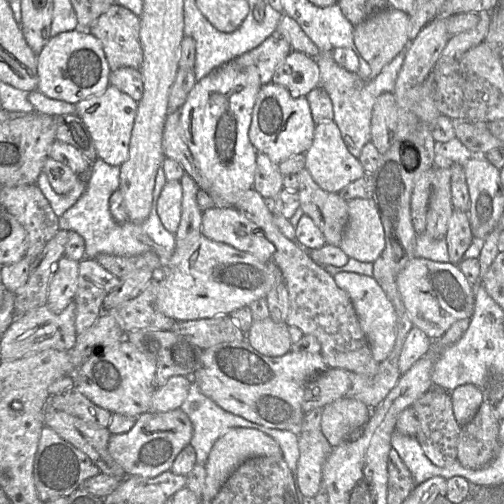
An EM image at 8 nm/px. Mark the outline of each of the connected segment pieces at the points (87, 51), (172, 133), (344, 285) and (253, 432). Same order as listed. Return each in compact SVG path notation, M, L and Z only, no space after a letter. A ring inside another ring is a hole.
M77 28L50 37L37 55L37 90L51 99L77 104L103 92L109 85L110 72L99 40L88 30Z
M180 110L168 114L164 127L162 146L165 157L177 161L183 167L185 174L195 181L199 190L210 195L209 183L200 173L185 142L180 123Z
M340 272L333 277L338 287L343 289L352 301L361 329L371 348L373 358L378 363L383 362L391 353L397 336L397 316L390 299L373 276Z
M252 428L229 429L215 442L205 464L205 484L210 503L244 461L276 455L283 456L279 444L269 435Z

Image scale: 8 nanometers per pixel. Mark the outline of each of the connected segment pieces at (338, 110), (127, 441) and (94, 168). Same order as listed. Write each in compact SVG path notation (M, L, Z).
M407 44L401 52L388 63L382 71L369 80L363 80L358 73L352 73L340 66L331 52L321 52L316 58L320 69L320 85L328 93L334 110L334 121L337 124L348 150L359 159L364 145L371 141L371 118L374 103L379 95L393 93L397 76L407 53Z
M180 408L168 412L149 411L136 418L130 431L111 434L108 452L123 468L126 476L154 478L171 469L178 454L190 444L192 435L192 423Z
M97 159L91 165L91 170L86 179L86 188L78 201L70 207L61 217L58 217L58 225L61 230L75 231L85 241L86 259L95 259L99 254L132 257L147 252L155 253L162 267L167 265L176 247L175 234L167 231L157 213L157 202L167 182L164 169L158 169L151 211L143 223L133 223L129 220L117 223L109 210L109 199L118 190L120 183L120 167L112 166L101 159Z

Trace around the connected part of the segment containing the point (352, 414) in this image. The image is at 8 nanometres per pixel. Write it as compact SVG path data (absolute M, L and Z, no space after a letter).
M353 398L338 399L323 407L321 431L332 447L350 439L369 420L372 409Z

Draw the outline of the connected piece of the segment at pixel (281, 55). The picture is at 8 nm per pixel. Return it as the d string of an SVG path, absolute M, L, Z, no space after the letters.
M277 31L259 47L236 58L239 67L254 67L258 71L260 82L266 85L272 81L277 67L293 51L290 43Z

